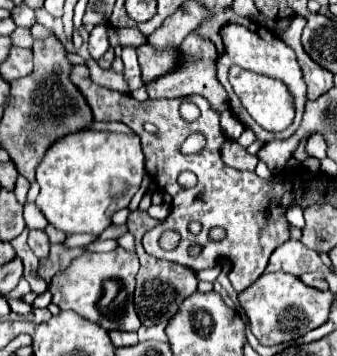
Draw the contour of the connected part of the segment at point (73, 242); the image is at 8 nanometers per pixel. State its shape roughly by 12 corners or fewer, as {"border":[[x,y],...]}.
{"border":[[68,235],[64,247],[80,247],[92,243],[94,235]]}

